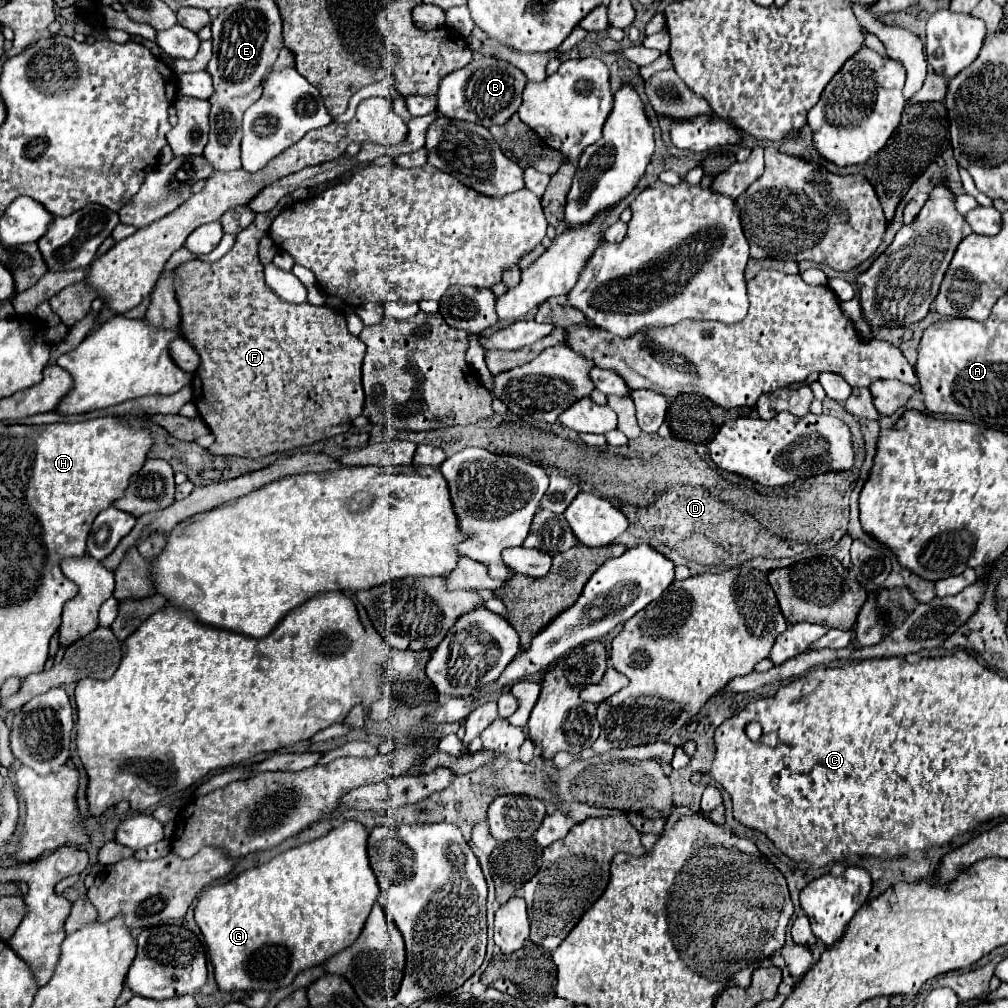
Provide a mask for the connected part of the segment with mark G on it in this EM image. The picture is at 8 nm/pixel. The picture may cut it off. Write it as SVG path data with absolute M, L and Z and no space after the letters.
M347 820L323 838L295 846L269 862L241 872L237 878L207 888L195 906L195 922L209 948L215 982L225 992L255 992L289 986L305 968L329 960L351 946L361 934L371 906L379 896L379 884L367 860L367 828Z

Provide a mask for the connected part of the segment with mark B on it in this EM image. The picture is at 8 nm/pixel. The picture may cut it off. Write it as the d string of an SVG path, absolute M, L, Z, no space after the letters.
M497 58L471 60L467 66L445 76L437 92L437 110L443 116L481 124L485 128L493 124L505 124L521 106L521 92L527 84L525 74L513 64Z

